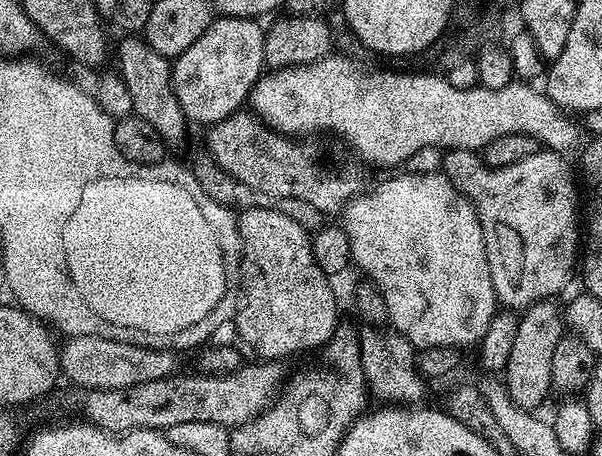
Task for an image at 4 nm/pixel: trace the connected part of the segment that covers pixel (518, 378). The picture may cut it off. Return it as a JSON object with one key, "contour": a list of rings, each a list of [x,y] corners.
{"contour":[[[553,301],[533,303],[524,308],[523,314],[517,320],[515,345],[511,349],[511,357],[507,357],[503,372],[505,388],[509,390],[511,401],[515,401],[517,407],[537,409],[548,397],[549,391],[554,390],[551,381],[551,356],[555,354],[555,345],[567,331],[562,308],[557,308],[555,304]]]}

